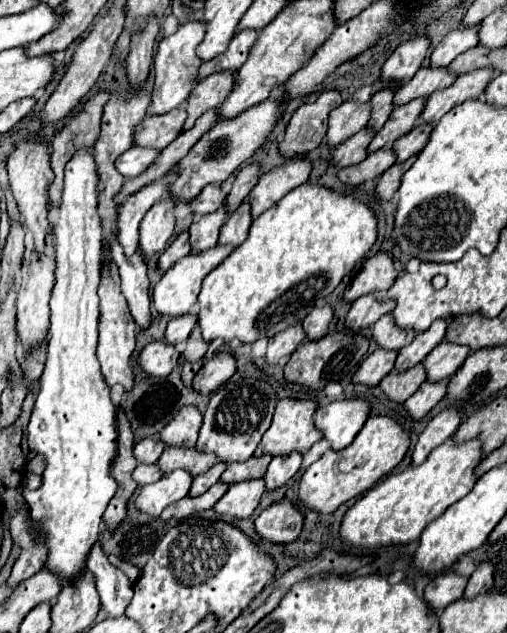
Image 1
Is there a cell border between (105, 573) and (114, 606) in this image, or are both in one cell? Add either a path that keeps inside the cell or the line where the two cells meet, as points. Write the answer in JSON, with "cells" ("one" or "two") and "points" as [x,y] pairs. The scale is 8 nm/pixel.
{"cells":"one","points":[[112,605]]}

